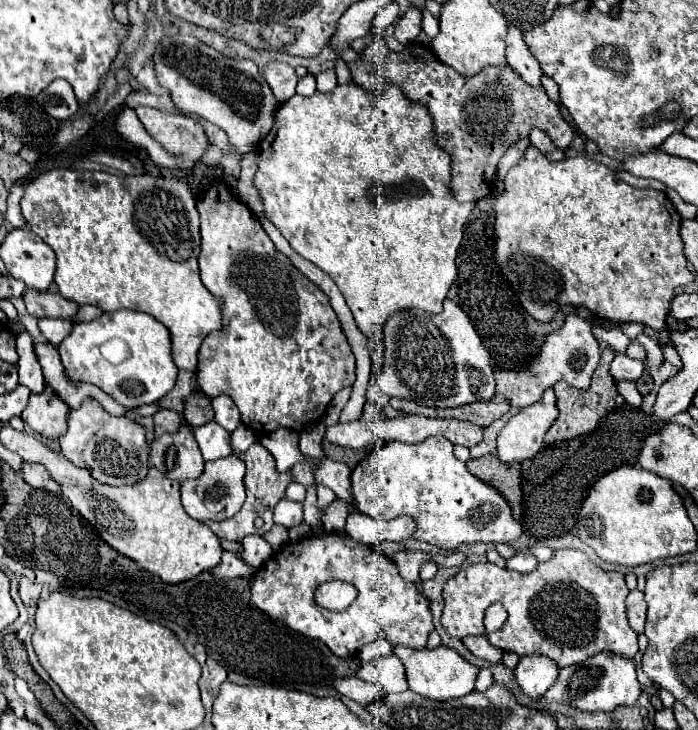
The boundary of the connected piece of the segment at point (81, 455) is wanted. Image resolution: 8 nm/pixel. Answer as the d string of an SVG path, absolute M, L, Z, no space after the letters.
M86 398L80 408L70 410L68 430L60 436L62 454L76 466L90 470L90 474L110 486L128 486L146 478L150 444L146 442L146 428L126 416L110 416L94 398Z

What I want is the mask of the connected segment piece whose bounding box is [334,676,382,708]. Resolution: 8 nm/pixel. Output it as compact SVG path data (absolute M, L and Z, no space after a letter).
M356 676L336 680L334 684L336 684L336 690L340 694L352 698L354 702L358 702L364 708L368 708L370 704L374 704L382 696L380 686L372 686L372 682L364 682L360 678L356 678Z

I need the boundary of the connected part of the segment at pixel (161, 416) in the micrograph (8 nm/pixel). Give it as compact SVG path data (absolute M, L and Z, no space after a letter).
M158 410L158 412L154 414L154 424L156 424L154 434L156 434L156 436L176 434L176 432L180 430L182 422L184 422L182 414L178 414L178 412L174 412L174 410Z

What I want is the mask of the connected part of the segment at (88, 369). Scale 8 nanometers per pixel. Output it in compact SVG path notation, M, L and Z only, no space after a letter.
M130 310L106 312L92 322L76 322L72 328L72 334L68 334L68 338L64 338L58 352L60 352L62 364L64 364L70 380L94 384L126 408L138 408L142 404L158 402L174 388L176 378L178 378L178 368L172 360L170 332L162 322L158 322L154 316L148 316L146 312L130 312Z

